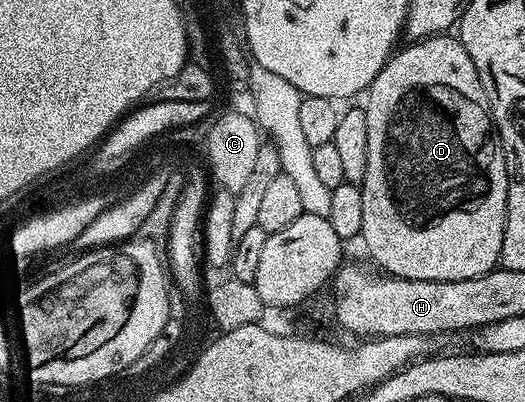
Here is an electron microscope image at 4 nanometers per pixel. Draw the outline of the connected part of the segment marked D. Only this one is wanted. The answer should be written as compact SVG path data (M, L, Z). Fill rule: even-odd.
M436 35L424 37L411 43L408 49L401 49L384 63L382 71L375 76L371 86L365 90L365 98L367 97L365 108L367 111L367 122L369 123L369 163L365 163L365 179L361 186L363 191L361 195L361 227L363 228L361 242L363 241L364 247L367 248L368 255L380 265L378 268L384 274L392 277L421 279L422 281L464 281L465 279L480 277L491 272L492 269L499 265L501 243L503 242L503 232L505 231L505 219L507 218L507 161L503 158L503 146L499 144L499 139L491 120L491 105L487 102L485 87L481 87L481 79L477 75L477 67L473 67L473 59L469 59L469 51L465 51L465 47L459 42L458 36Z

